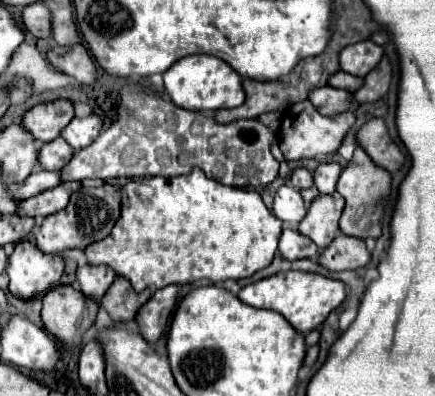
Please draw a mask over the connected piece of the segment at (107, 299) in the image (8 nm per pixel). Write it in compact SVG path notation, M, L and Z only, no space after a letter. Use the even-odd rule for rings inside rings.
M117 277L113 285L107 289L107 293L103 295L101 307L105 307L105 311L111 315L115 323L133 321L139 307L145 305L149 297L151 297L149 289L137 293L135 289L131 289L131 283L127 279Z

